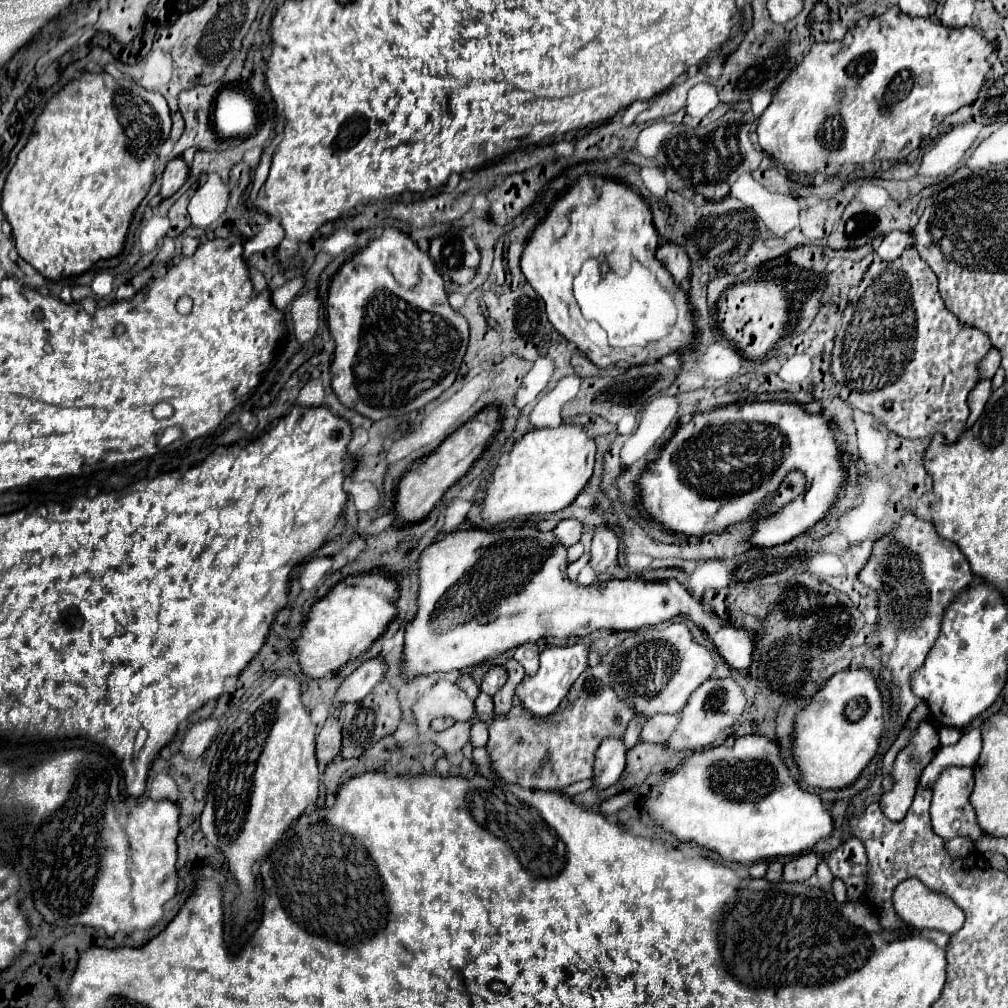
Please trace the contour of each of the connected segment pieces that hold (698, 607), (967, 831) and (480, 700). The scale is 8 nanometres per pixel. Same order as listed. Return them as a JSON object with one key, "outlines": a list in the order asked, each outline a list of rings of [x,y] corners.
{"outlines":[[[[524,526],[524,528],[506,528],[506,530],[482,530],[482,528],[468,528],[468,530],[456,530],[450,532],[446,536],[442,536],[438,542],[434,542],[430,548],[426,548],[420,556],[420,592],[418,592],[418,612],[416,618],[406,626],[406,636],[404,636],[404,664],[406,664],[406,678],[418,676],[418,674],[430,674],[430,672],[452,672],[452,670],[462,670],[474,664],[480,664],[488,658],[496,658],[502,652],[516,648],[524,642],[536,642],[540,638],[558,638],[558,640],[568,640],[572,636],[588,636],[596,630],[638,630],[644,626],[656,626],[662,624],[674,616],[686,616],[690,618],[700,630],[704,630],[708,634],[708,638],[714,642],[714,646],[718,648],[720,656],[726,660],[726,664],[734,670],[748,670],[752,664],[752,652],[754,652],[754,632],[744,628],[744,626],[736,626],[736,624],[722,624],[720,618],[710,612],[708,608],[704,608],[704,604],[694,598],[686,586],[682,586],[678,580],[658,580],[658,582],[648,582],[644,578],[626,578],[626,580],[608,580],[604,584],[590,584],[590,586],[582,586],[574,580],[570,580],[568,576],[568,552],[566,546],[560,544],[556,540],[554,530],[550,532],[542,532],[536,526]]],[[[946,768],[940,778],[936,780],[932,792],[934,792],[934,798],[932,798],[932,808],[930,808],[930,816],[932,816],[932,826],[934,826],[934,832],[944,838],[944,840],[952,840],[956,836],[966,836],[970,838],[974,844],[982,838],[982,830],[980,826],[976,824],[976,816],[974,816],[974,810],[968,802],[968,796],[974,788],[974,778],[972,778],[972,768]]],[[[481,692],[475,700],[475,707],[480,719],[487,722],[494,714],[494,702],[492,697]]]]}

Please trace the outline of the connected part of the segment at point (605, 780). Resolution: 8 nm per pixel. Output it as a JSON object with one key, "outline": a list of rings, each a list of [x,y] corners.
{"outline":[[[608,738],[602,740],[598,752],[596,752],[596,764],[594,764],[594,786],[598,790],[604,790],[612,786],[626,766],[626,746],[622,738]]]}

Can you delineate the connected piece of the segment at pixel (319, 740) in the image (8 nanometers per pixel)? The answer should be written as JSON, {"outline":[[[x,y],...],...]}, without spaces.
{"outline":[[[330,716],[316,736],[316,758],[320,764],[326,766],[340,754],[340,740],[342,740],[340,722],[334,716]]]}

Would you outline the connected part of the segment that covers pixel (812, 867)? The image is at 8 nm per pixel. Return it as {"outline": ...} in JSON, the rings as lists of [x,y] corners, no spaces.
{"outline":[[[804,854],[804,856],[798,856],[790,862],[786,862],[784,880],[786,882],[806,882],[816,872],[818,862],[820,862],[820,858],[816,854]]]}

